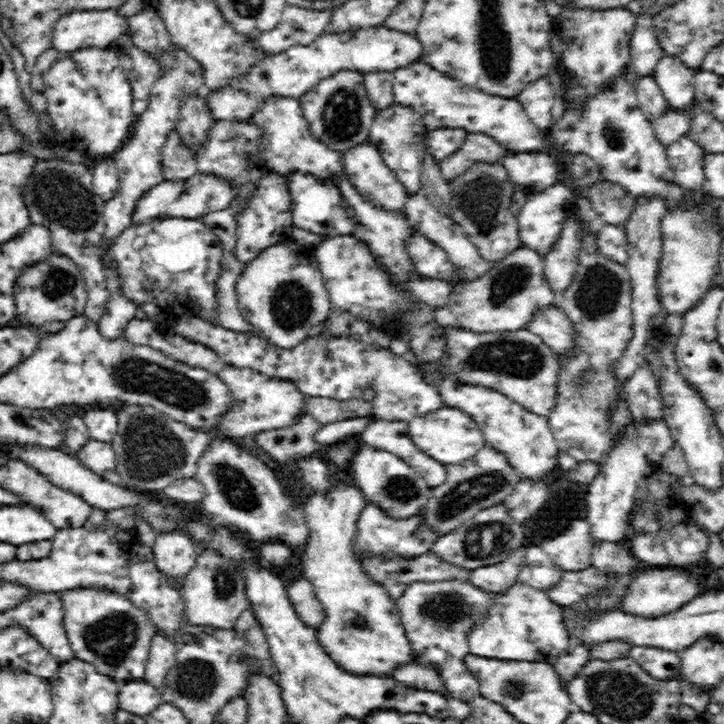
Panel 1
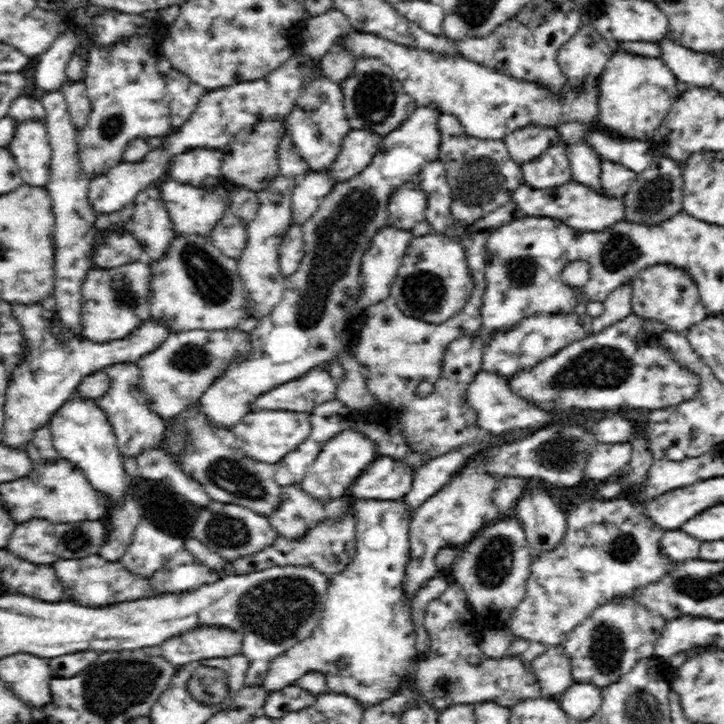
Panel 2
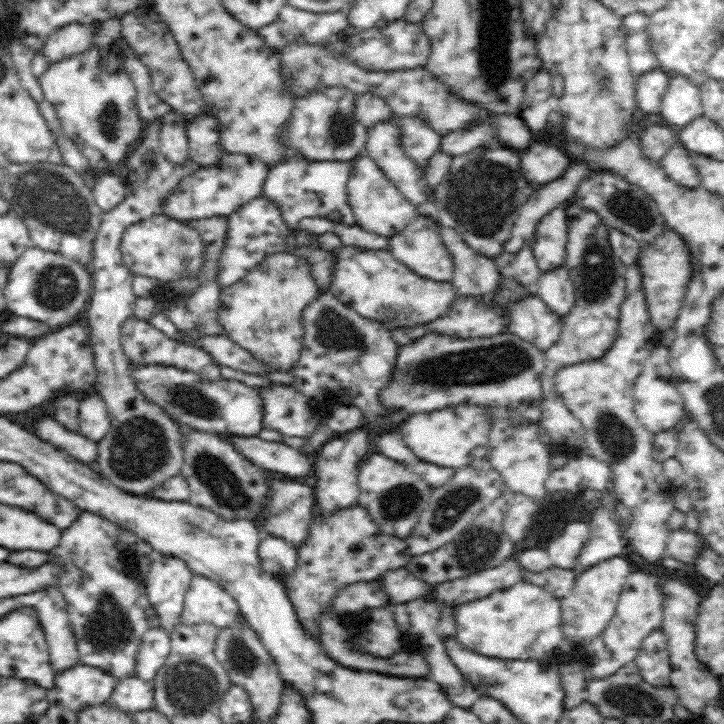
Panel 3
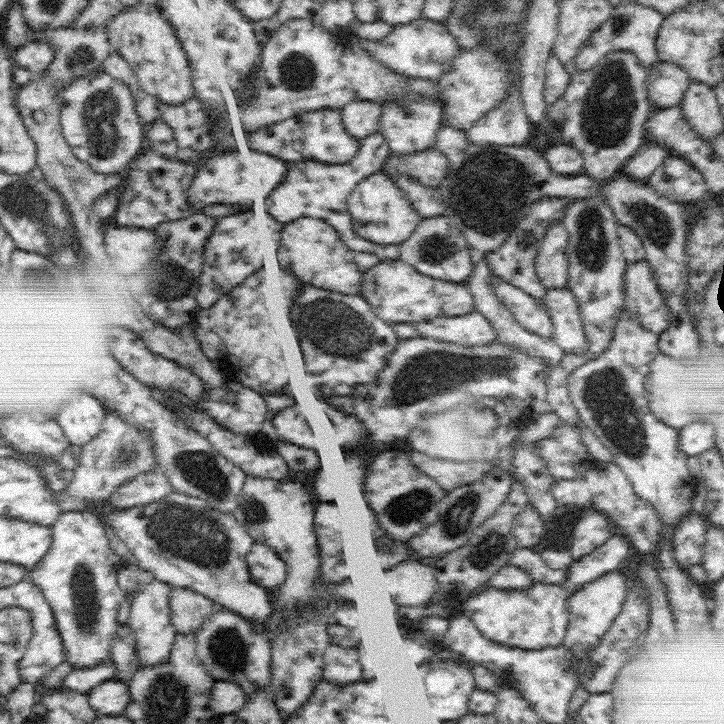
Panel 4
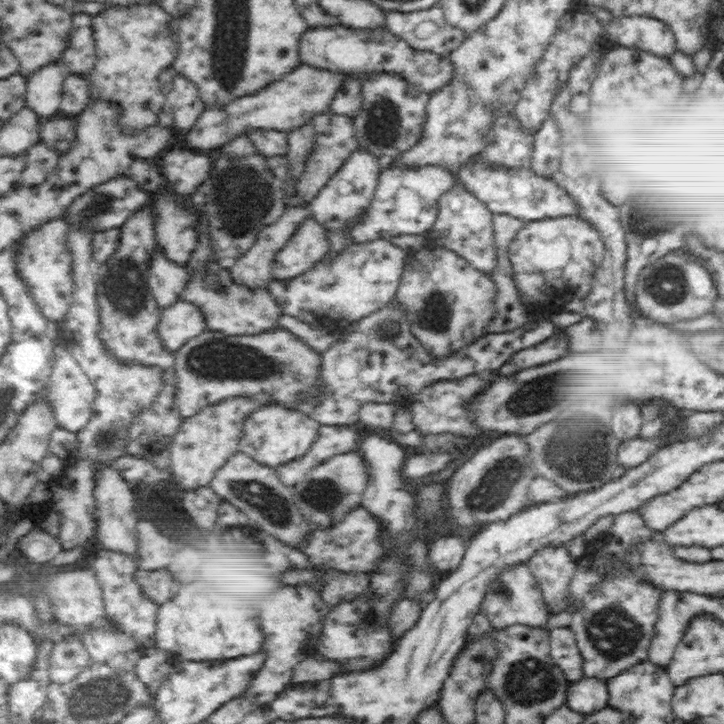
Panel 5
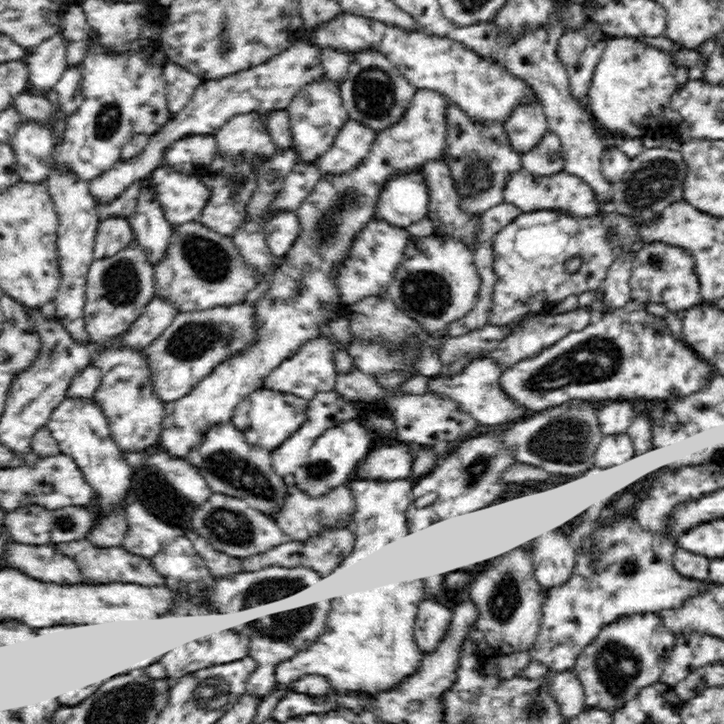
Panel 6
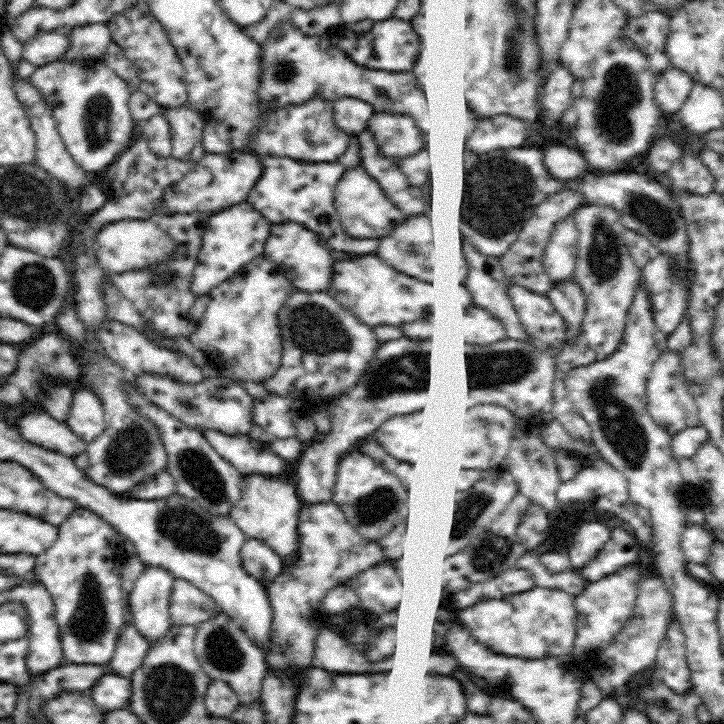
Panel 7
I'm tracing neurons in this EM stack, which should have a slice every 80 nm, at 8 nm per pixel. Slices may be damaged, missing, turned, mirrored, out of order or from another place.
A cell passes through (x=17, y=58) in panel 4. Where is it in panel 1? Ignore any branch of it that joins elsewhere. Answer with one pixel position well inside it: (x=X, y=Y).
(x=78, y=30)

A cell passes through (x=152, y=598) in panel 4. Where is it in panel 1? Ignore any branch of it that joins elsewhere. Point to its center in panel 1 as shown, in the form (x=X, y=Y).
(x=175, y=554)

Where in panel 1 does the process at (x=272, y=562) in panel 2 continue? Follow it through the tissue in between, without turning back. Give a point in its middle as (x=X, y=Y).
(x=395, y=575)

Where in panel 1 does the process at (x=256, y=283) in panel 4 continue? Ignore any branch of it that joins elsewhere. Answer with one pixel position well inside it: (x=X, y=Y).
(x=282, y=292)

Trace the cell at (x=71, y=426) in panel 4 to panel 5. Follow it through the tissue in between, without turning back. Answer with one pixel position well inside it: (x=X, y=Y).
(x=625, y=421)

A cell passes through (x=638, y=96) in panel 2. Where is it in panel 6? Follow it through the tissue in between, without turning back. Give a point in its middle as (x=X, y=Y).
(x=631, y=84)

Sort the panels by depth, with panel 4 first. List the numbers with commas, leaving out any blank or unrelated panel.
4, 7, 3, 5, 1, 6, 2

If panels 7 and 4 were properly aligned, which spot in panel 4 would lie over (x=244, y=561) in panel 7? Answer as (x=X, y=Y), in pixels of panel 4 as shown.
(x=253, y=564)

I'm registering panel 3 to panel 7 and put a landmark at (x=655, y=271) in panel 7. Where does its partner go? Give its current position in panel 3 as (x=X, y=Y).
(x=643, y=270)

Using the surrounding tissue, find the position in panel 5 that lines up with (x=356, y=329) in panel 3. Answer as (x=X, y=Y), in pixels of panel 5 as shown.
(x=367, y=329)

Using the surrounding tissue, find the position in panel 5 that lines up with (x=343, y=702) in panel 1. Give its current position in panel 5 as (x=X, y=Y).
(x=380, y=702)

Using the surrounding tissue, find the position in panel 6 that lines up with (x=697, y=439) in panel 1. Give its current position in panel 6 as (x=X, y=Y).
(x=23, y=429)

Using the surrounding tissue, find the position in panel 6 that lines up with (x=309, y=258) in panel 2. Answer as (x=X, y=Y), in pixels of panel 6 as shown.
(x=301, y=234)

